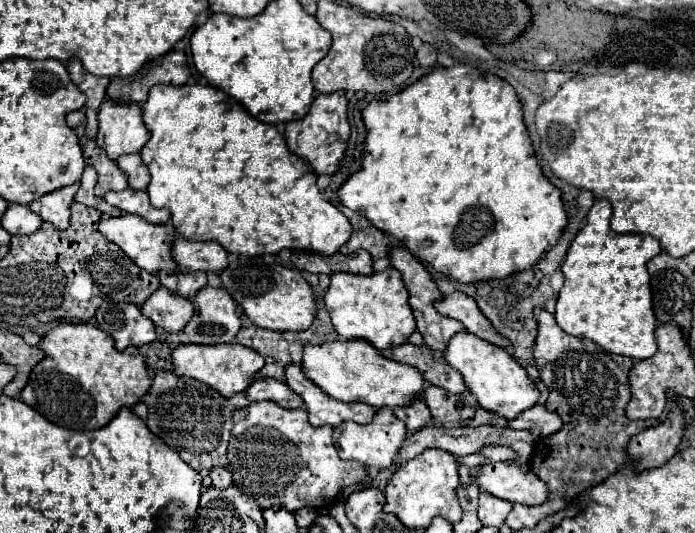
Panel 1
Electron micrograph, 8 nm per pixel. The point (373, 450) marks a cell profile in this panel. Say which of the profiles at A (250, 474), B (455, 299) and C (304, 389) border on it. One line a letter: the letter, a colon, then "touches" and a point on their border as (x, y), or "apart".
A: touches (340, 455)
B: apart
C: touches (357, 422)

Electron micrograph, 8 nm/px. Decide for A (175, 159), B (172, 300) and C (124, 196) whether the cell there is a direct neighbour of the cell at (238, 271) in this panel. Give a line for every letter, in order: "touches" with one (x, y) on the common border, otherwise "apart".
A: touches (245, 255)
B: apart
C: apart

